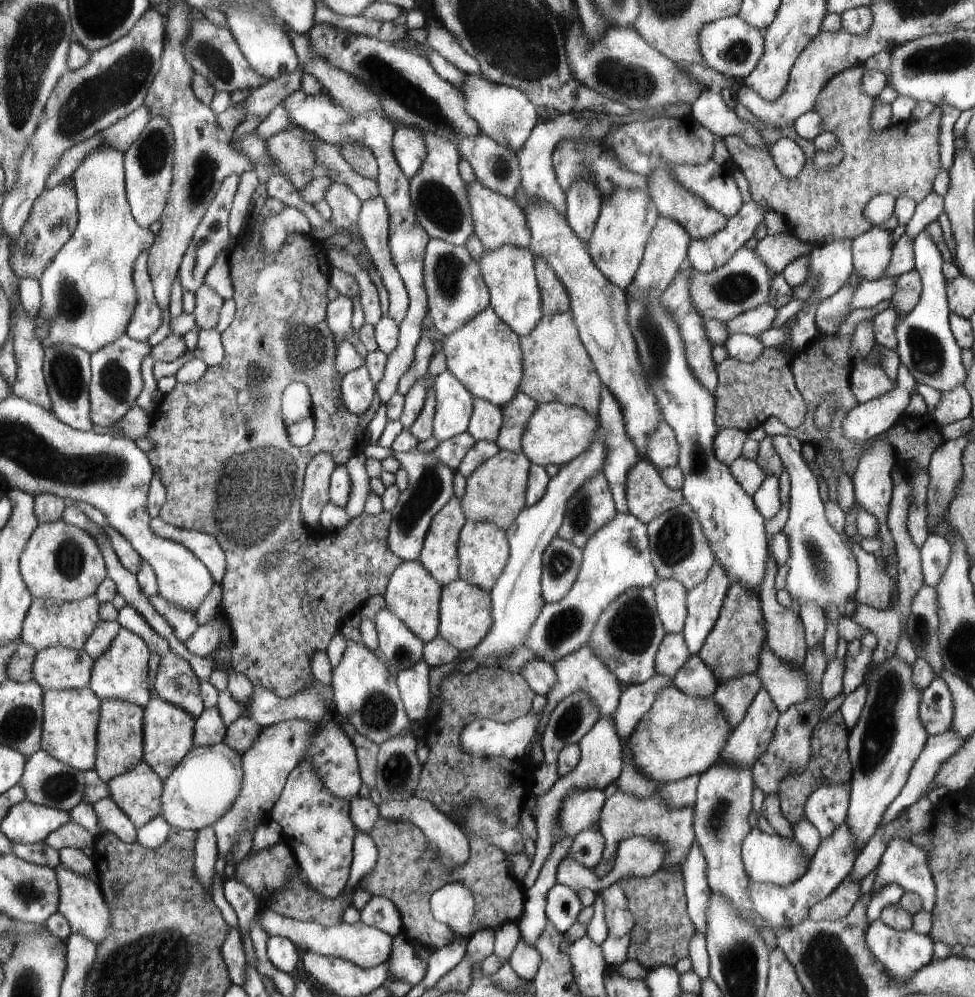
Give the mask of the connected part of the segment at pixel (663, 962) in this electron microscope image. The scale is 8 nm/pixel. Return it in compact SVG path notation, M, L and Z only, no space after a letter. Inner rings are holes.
M660 868L648 878L620 878L616 882L626 896L628 911L635 924L648 932L646 942L631 942L626 960L638 960L648 969L658 966L672 966L688 958L688 946L694 936L694 926L687 910L687 897L683 875L678 868Z

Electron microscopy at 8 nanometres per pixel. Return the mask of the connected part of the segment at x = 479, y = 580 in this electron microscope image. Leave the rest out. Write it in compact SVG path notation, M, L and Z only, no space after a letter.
M467 521L464 524L458 540L458 561L460 562L458 573L461 580L490 591L502 576L509 560L510 546L506 532L502 528L496 526L494 522Z

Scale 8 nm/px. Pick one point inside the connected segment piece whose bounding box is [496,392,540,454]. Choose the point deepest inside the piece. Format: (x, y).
(516, 414)

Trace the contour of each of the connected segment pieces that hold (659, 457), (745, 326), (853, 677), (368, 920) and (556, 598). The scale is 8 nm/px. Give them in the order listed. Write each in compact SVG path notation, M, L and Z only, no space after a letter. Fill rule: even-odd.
M662 420L658 428L648 436L646 459L660 471L662 468L676 467L679 462L679 447L672 428Z
M769 302L760 304L758 308L744 312L732 320L726 322L726 330L728 334L750 334L758 336L770 327L777 316L779 306L771 305Z
M864 634L860 640L848 642L846 652L846 672L843 678L843 692L848 695L861 686L870 670L872 654L878 646L878 638L874 634Z
M371 896L368 904L360 910L362 924L382 930L389 936L403 934L400 914L396 906L384 897Z
M558 536L544 550L541 588L545 603L560 602L574 585L583 562L582 550Z

